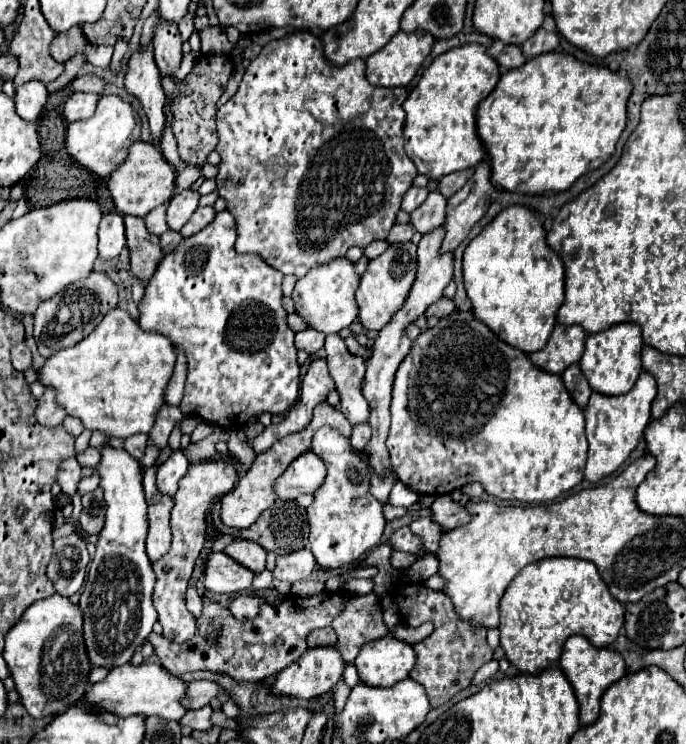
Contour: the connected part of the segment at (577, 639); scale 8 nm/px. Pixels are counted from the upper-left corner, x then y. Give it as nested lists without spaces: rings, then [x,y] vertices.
[[[570,636],[564,644],[564,650],[562,650],[558,664],[560,664],[560,670],[564,672],[564,676],[568,678],[568,682],[572,684],[576,700],[580,704],[580,724],[582,726],[594,724],[598,718],[598,712],[600,712],[602,694],[608,690],[610,684],[620,680],[626,672],[624,658],[610,648],[596,648],[584,636]]]

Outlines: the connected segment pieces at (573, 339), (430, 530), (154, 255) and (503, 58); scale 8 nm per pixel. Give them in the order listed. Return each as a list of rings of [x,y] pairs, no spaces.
[[[556,324],[548,344],[530,354],[528,358],[538,366],[538,370],[546,370],[550,374],[562,374],[568,366],[576,364],[582,356],[586,342],[586,332],[580,326],[564,326]]]
[[[430,518],[414,520],[410,524],[410,530],[414,530],[418,538],[422,538],[422,554],[416,554],[416,558],[424,558],[426,554],[434,554],[434,550],[438,550],[438,542],[444,530],[438,528]]]
[[[124,216],[126,228],[126,248],[130,250],[132,272],[140,280],[148,280],[154,274],[154,268],[164,258],[160,250],[158,236],[150,234],[144,226],[144,218]]]
[[[508,44],[508,46],[504,46],[504,50],[498,54],[496,62],[498,62],[500,70],[506,72],[506,70],[512,70],[512,68],[520,68],[520,66],[526,62],[526,56],[522,54],[522,50],[520,50],[518,46]]]

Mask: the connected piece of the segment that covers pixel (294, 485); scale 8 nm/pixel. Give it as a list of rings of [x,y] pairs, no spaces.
[[[306,452],[302,458],[294,460],[282,476],[276,478],[274,494],[280,500],[296,500],[300,494],[314,494],[324,478],[324,462],[314,452]]]

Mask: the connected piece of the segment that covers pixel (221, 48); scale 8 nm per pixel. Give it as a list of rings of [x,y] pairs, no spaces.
[[[208,26],[208,28],[200,30],[198,34],[200,34],[204,54],[230,54],[234,48],[226,38],[224,28],[220,28],[220,26]]]

